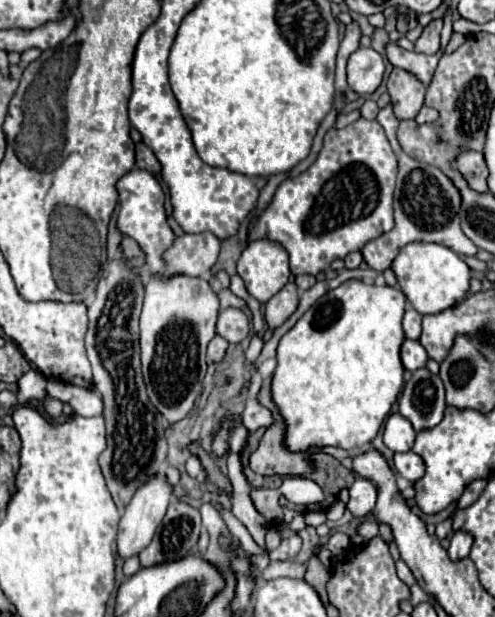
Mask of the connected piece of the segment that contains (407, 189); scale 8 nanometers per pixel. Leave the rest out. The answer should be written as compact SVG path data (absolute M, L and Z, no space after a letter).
M392 105L380 109L377 121L384 127L386 137L398 157L398 179L396 179L396 191L394 191L394 229L388 233L382 233L378 239L370 241L364 245L362 255L364 261L368 263L370 269L384 271L390 267L390 263L396 259L398 251L414 241L420 243L438 243L444 247L450 247L458 255L476 255L478 247L464 235L460 227L460 205L462 197L460 191L456 189L454 181L444 175L438 167L422 163L402 151L402 147L396 141L396 129L398 129L398 119L392 113Z

